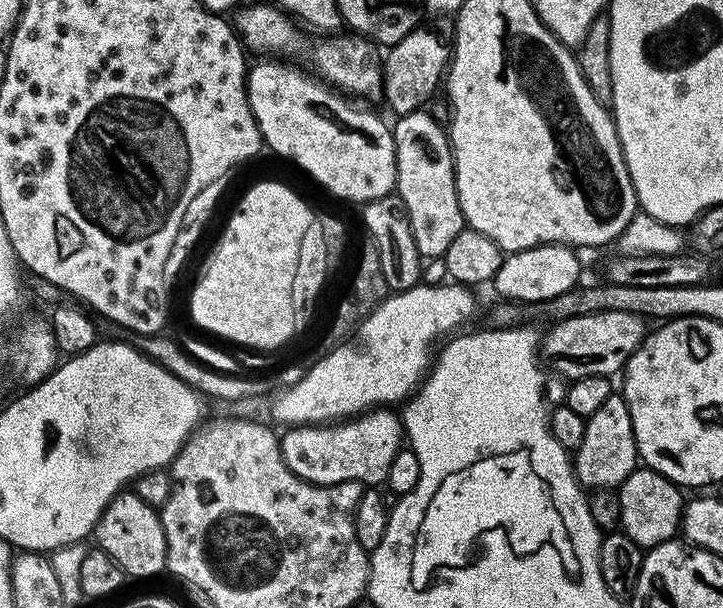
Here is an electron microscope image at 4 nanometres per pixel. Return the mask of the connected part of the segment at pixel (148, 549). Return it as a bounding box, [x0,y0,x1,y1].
[94,490,168,578]

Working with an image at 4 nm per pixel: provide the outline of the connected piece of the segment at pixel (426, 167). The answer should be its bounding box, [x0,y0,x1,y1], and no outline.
[391,110,465,258]

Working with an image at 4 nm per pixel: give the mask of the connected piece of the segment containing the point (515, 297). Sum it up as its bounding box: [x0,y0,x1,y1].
[494,244,580,304]

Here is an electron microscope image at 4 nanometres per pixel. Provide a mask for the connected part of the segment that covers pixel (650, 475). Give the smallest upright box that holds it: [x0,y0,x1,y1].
[620,466,685,549]

